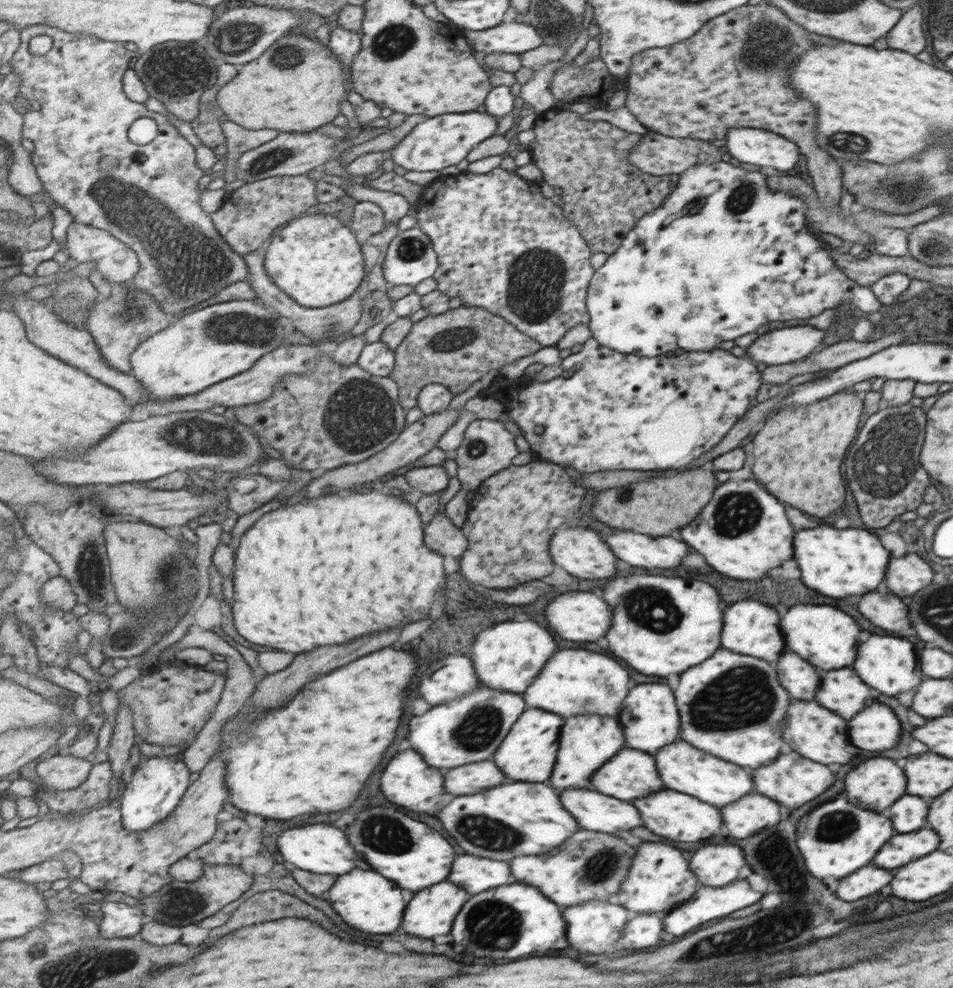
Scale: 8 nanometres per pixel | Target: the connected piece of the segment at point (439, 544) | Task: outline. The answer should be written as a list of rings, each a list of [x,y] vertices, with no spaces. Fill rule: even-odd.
[[[444,512],[427,524],[424,531],[425,544],[443,557],[451,556],[457,560],[469,548],[469,540],[463,529],[455,526]]]

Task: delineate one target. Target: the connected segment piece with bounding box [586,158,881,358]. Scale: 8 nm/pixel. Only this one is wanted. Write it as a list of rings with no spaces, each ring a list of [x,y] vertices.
[[[724,158],[711,164],[696,164],[678,175],[676,187],[666,196],[665,202],[647,213],[635,224],[625,238],[621,240],[617,250],[607,257],[605,262],[595,270],[594,278],[590,280],[589,291],[586,295],[586,308],[589,312],[588,327],[593,337],[600,345],[606,345],[623,354],[634,354],[651,358],[673,352],[677,348],[693,351],[710,351],[720,342],[739,338],[743,334],[753,332],[757,326],[769,320],[786,321],[791,319],[811,318],[820,312],[837,306],[856,307],[861,312],[877,312],[881,302],[875,300],[874,292],[868,286],[859,286],[855,281],[846,277],[831,261],[823,244],[809,232],[806,224],[807,204],[794,193],[783,192],[782,189],[769,189],[757,170],[749,172],[741,167],[735,167]]]

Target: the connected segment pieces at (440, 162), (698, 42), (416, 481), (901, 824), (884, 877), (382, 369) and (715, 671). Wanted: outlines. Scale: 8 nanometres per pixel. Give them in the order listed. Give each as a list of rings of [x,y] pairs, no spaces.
[[[484,112],[452,113],[424,118],[405,138],[390,150],[390,158],[407,171],[443,170],[463,162],[479,144],[497,132],[499,118]]]
[[[761,4],[761,6],[743,5],[742,7],[734,8],[733,11],[729,11],[726,14],[719,15],[714,20],[709,20],[706,24],[703,24],[703,27],[699,30],[699,32],[697,32],[695,35],[691,35],[689,39],[685,39],[681,43],[677,43],[675,45],[670,44],[669,47],[648,48],[647,50],[638,52],[637,55],[633,56],[632,62],[631,62],[631,68],[629,70],[629,75],[627,75],[626,78],[623,80],[624,87],[627,88],[627,98],[625,98],[624,106],[627,109],[627,111],[629,111],[629,113],[631,113],[631,115],[634,115],[635,120],[638,121],[641,125],[643,125],[649,131],[659,133],[660,135],[663,135],[663,136],[675,137],[679,140],[681,140],[683,138],[696,139],[696,140],[707,141],[707,142],[713,141],[713,140],[721,140],[721,139],[726,138],[725,134],[727,134],[727,130],[729,128],[738,127],[738,126],[758,128],[758,129],[763,129],[763,130],[766,130],[769,132],[776,132],[776,133],[779,133],[779,136],[786,137],[787,140],[793,140],[795,142],[795,144],[797,144],[799,146],[799,149],[802,150],[803,156],[806,158],[808,174],[812,178],[812,188],[814,189],[814,193],[816,194],[817,200],[820,200],[823,203],[825,211],[831,211],[831,209],[834,208],[834,206],[836,206],[836,203],[839,201],[839,196],[841,196],[843,193],[842,192],[843,188],[842,188],[841,165],[839,165],[837,163],[837,160],[835,160],[835,158],[831,157],[830,154],[827,154],[826,150],[819,149],[818,142],[816,142],[816,140],[814,140],[814,139],[817,139],[818,136],[817,136],[817,132],[814,132],[814,130],[813,130],[813,122],[815,122],[815,112],[813,112],[813,106],[811,106],[811,104],[809,104],[809,102],[805,102],[805,100],[801,100],[801,98],[797,98],[797,96],[795,96],[795,94],[793,94],[793,89],[787,88],[787,86],[785,86],[785,70],[783,70],[783,68],[785,68],[785,66],[787,66],[787,64],[789,64],[789,62],[791,62],[791,60],[793,60],[793,58],[795,58],[795,54],[801,54],[801,52],[803,52],[803,50],[809,50],[809,48],[811,48],[811,46],[813,46],[813,47],[819,46],[819,45],[814,46],[813,43],[811,43],[811,41],[809,41],[807,39],[807,34],[809,34],[809,32],[807,32],[805,28],[795,24],[794,21],[791,20],[789,16],[786,16],[785,13],[781,12],[778,8],[773,8],[773,6],[763,6],[763,4]]]
[[[443,465],[420,466],[419,468],[411,469],[405,474],[405,478],[412,490],[414,490],[415,497],[422,494],[442,492],[451,482],[451,476]]]
[[[903,796],[895,800],[889,810],[881,813],[888,818],[891,816],[890,823],[895,826],[897,832],[913,832],[927,826],[925,818],[929,814],[929,804],[919,796]]]
[[[867,866],[867,868],[859,868],[855,876],[847,876],[847,880],[838,880],[839,884],[837,884],[835,894],[841,900],[857,900],[873,892],[879,892],[883,886],[887,886],[891,880],[891,874],[883,868]]]
[[[379,340],[366,345],[358,363],[371,374],[389,377],[396,365],[396,354],[388,344]]]
[[[719,648],[711,660],[697,664],[695,668],[683,672],[679,676],[679,686],[675,688],[675,700],[679,700],[679,716],[683,716],[683,736],[687,744],[695,744],[695,748],[703,752],[711,752],[721,760],[731,760],[731,764],[759,768],[774,762],[781,750],[781,720],[789,706],[789,698],[778,680],[777,670],[774,665],[758,657],[735,654],[730,650]]]

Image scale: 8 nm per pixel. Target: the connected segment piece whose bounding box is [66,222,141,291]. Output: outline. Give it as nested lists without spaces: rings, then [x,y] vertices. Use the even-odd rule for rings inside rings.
[[[73,222],[69,227],[66,248],[69,256],[78,261],[81,267],[95,262],[95,270],[98,270],[109,283],[128,284],[132,291],[135,290],[135,280],[141,266],[138,253],[130,246],[125,246],[121,240],[110,236],[105,230]]]

